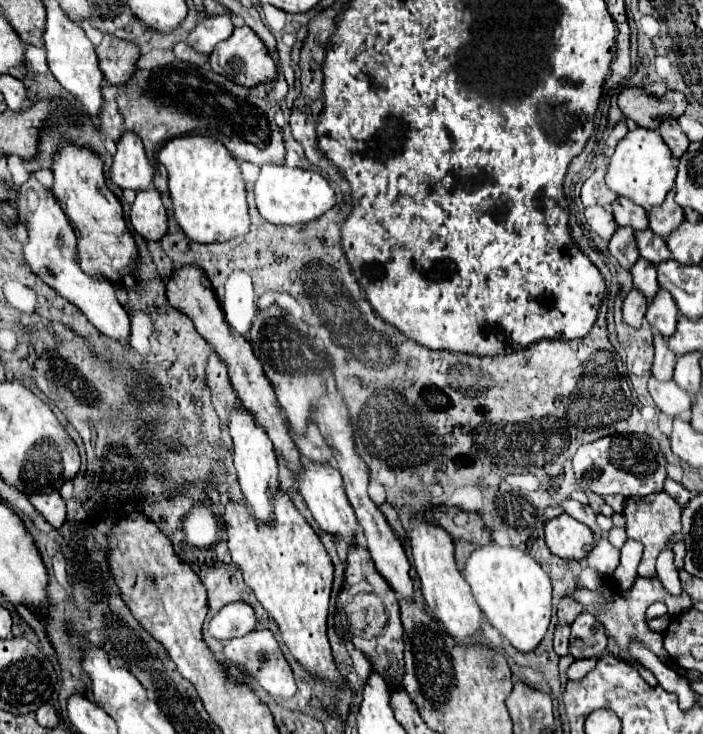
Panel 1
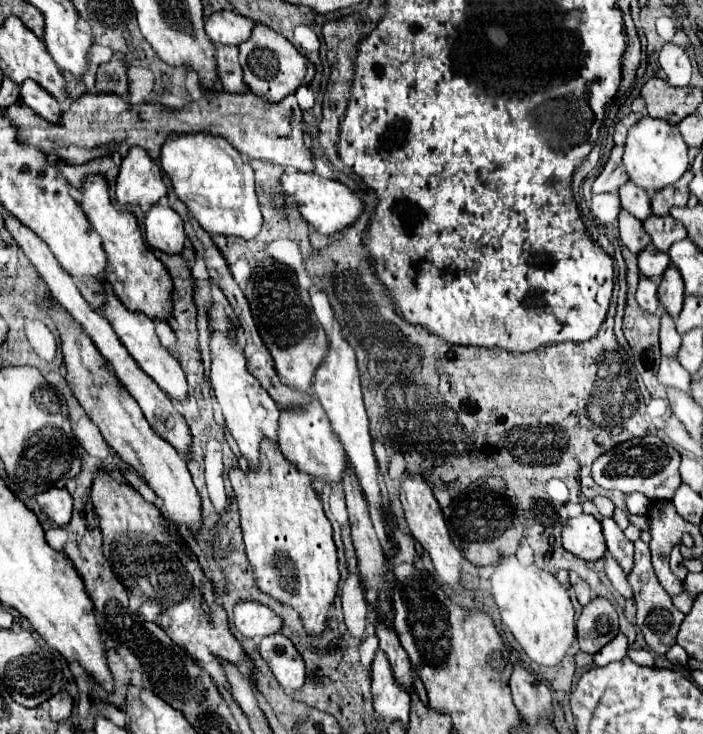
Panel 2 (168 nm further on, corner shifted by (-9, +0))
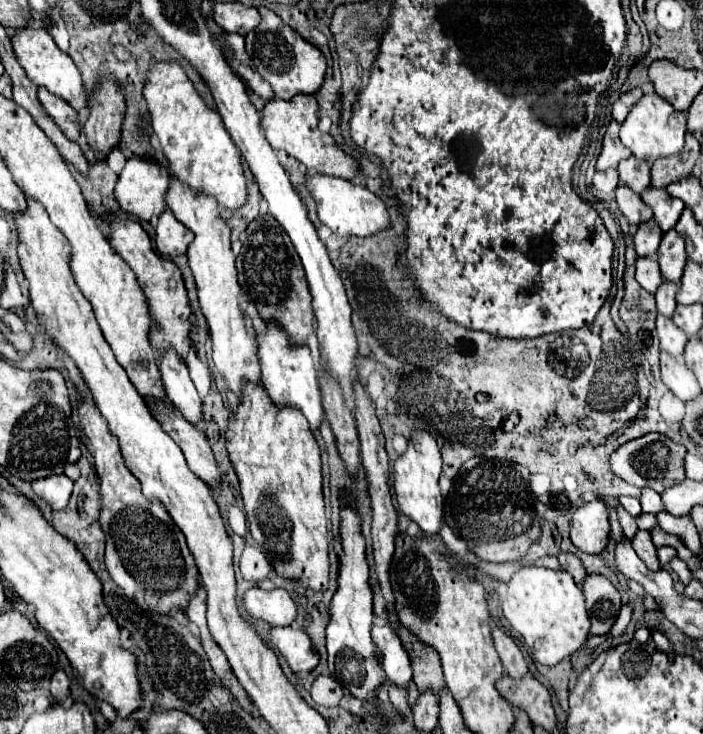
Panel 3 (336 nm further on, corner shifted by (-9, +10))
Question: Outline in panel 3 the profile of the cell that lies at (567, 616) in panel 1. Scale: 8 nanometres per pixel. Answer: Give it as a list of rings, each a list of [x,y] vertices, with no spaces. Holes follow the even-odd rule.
[[[563,552],[563,554],[559,554],[559,562],[561,562],[561,566],[575,578],[575,582],[577,582],[579,586],[583,586],[585,578],[587,578],[587,572],[585,572],[583,564],[579,562],[579,558],[575,558],[573,554]]]

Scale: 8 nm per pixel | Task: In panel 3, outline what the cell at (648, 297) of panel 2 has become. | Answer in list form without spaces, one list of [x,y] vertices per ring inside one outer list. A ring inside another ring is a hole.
[[[637,258],[635,266],[637,266],[637,282],[639,282],[649,294],[655,294],[655,290],[657,290],[657,288],[661,286],[661,282],[663,282],[663,276],[661,276],[661,270],[659,270],[657,260]]]

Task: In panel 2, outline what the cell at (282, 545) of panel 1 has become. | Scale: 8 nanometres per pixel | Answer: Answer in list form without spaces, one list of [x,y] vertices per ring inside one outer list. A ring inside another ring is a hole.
[[[263,440],[259,450],[259,468],[243,470],[235,466],[229,470],[239,504],[247,558],[255,570],[259,588],[279,602],[293,606],[301,614],[307,634],[321,634],[327,628],[327,616],[339,582],[331,524],[311,486],[311,476],[303,476],[295,464],[287,464],[287,458],[271,440]]]

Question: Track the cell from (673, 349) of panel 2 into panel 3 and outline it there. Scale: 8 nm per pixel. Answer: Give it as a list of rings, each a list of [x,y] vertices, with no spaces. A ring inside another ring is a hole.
[[[663,282],[663,284],[659,286],[659,290],[655,292],[657,310],[659,310],[659,314],[663,314],[665,318],[673,318],[673,314],[675,314],[675,308],[677,308],[675,290],[677,290],[677,286],[671,286],[671,282]]]

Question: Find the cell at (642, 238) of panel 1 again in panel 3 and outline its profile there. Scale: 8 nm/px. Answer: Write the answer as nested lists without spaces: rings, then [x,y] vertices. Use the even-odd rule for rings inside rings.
[[[651,186],[641,194],[641,200],[653,210],[655,222],[659,224],[661,232],[669,232],[677,224],[685,208],[683,202],[679,202],[677,198],[671,198],[665,190],[655,190]]]

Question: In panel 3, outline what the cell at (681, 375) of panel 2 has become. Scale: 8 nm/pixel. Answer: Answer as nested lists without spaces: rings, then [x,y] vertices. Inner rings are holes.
[[[657,314],[657,334],[659,334],[661,350],[665,350],[671,358],[679,360],[685,352],[687,336],[673,322],[667,322],[667,318],[663,318],[661,314]]]

